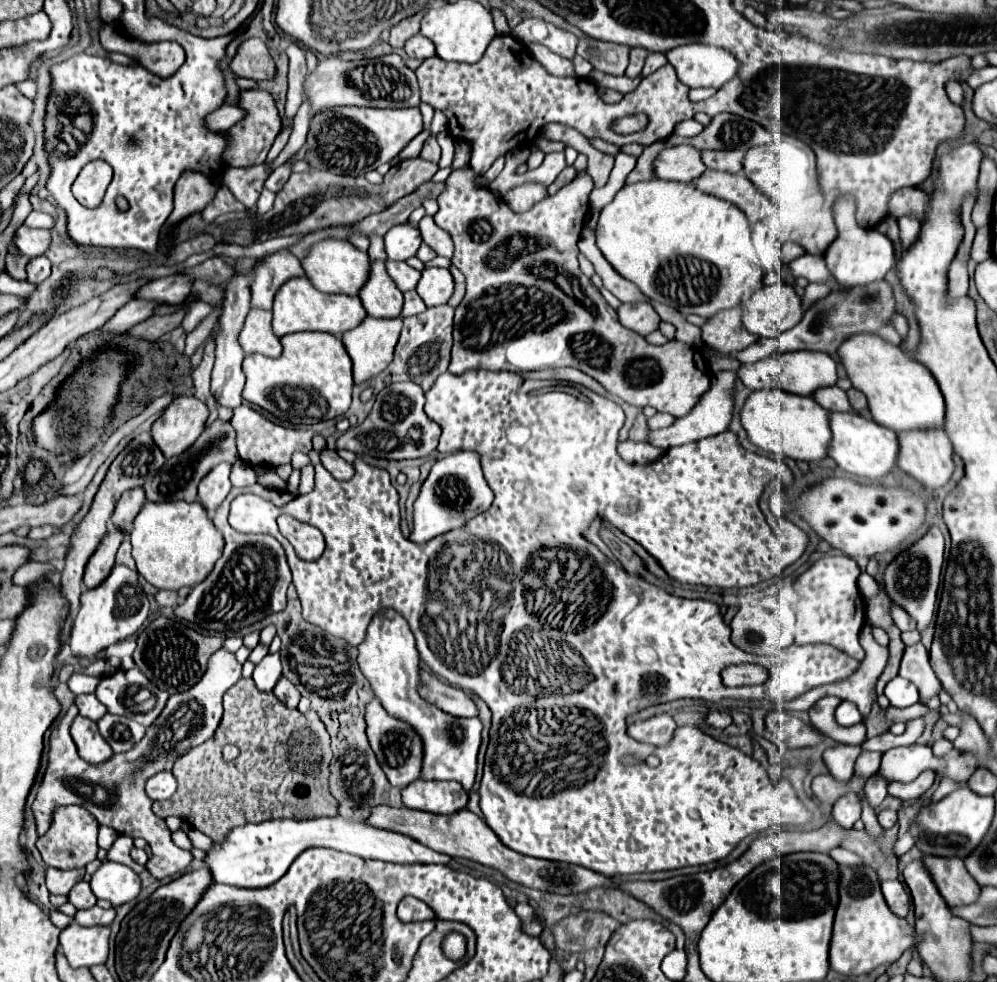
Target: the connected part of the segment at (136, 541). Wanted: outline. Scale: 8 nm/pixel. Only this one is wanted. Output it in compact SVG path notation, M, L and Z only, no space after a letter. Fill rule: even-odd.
M145 502L129 536L139 574L161 590L179 590L203 582L223 552L223 536L199 502Z

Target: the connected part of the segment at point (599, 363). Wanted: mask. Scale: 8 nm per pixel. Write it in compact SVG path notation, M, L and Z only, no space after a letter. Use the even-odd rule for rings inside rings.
M469 168L453 170L445 182L445 190L437 198L439 212L433 216L435 224L451 234L455 242L455 254L451 262L463 272L467 284L467 294L455 308L449 372L463 374L471 368L531 372L571 366L595 378L607 392L633 406L653 406L659 412L667 412L675 418L687 416L711 386L711 370L703 354L677 340L671 340L663 346L653 346L647 344L643 336L623 328L615 318L615 310L579 270L577 240L587 214L593 180L585 172L579 172L573 182L563 186L555 196L547 196L531 210L515 214L489 188L475 186L475 178L475 172ZM559 272L569 274L569 278L573 278L579 288L563 288L557 282Z

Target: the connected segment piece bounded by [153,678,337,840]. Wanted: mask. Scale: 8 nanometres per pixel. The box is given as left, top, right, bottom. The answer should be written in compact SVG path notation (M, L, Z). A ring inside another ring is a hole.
M241 678L235 686L231 686L223 696L223 708L223 720L215 736L177 758L173 766L173 776L179 784L177 792L169 800L153 804L153 812L157 816L177 816L201 830L211 840L223 840L223 832L229 832L235 826L259 824L273 818L305 820L337 816L335 798L327 792L327 766L331 762L329 736L317 712L309 710L301 714L299 710L287 708L275 698L273 692L257 690L253 678ZM225 744L235 744L239 748L239 756L233 762L225 762L221 756ZM297 788L303 788L303 794L299 794Z

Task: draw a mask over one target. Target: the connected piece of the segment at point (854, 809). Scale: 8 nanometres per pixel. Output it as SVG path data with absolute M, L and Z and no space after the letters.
M847 794L839 798L833 806L833 820L843 828L853 828L853 824L861 818L861 800L857 794Z

